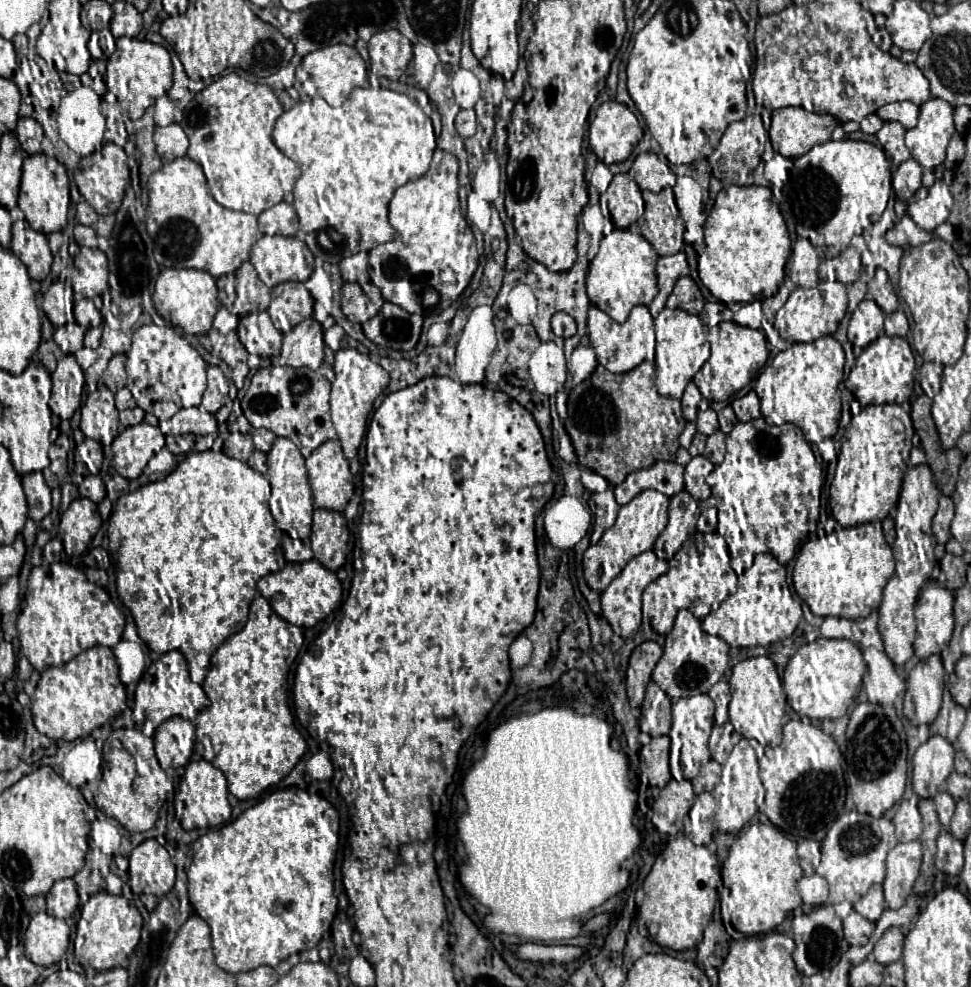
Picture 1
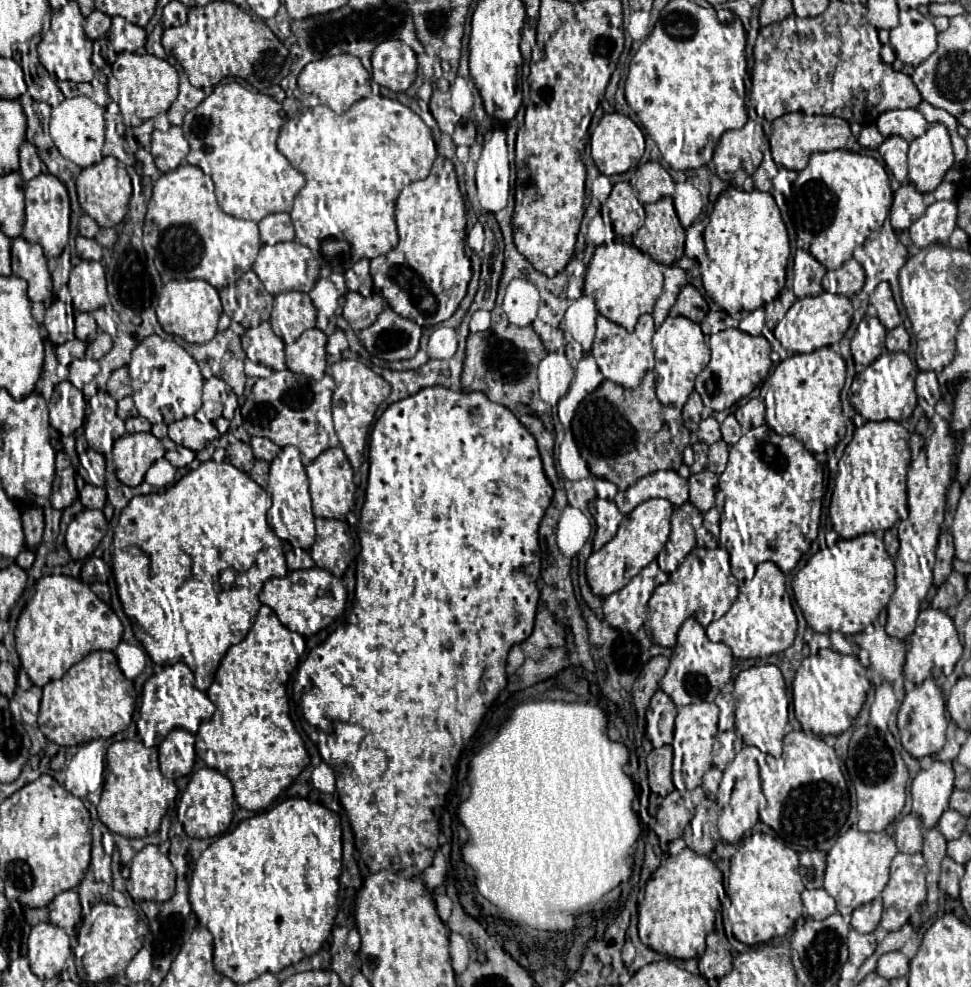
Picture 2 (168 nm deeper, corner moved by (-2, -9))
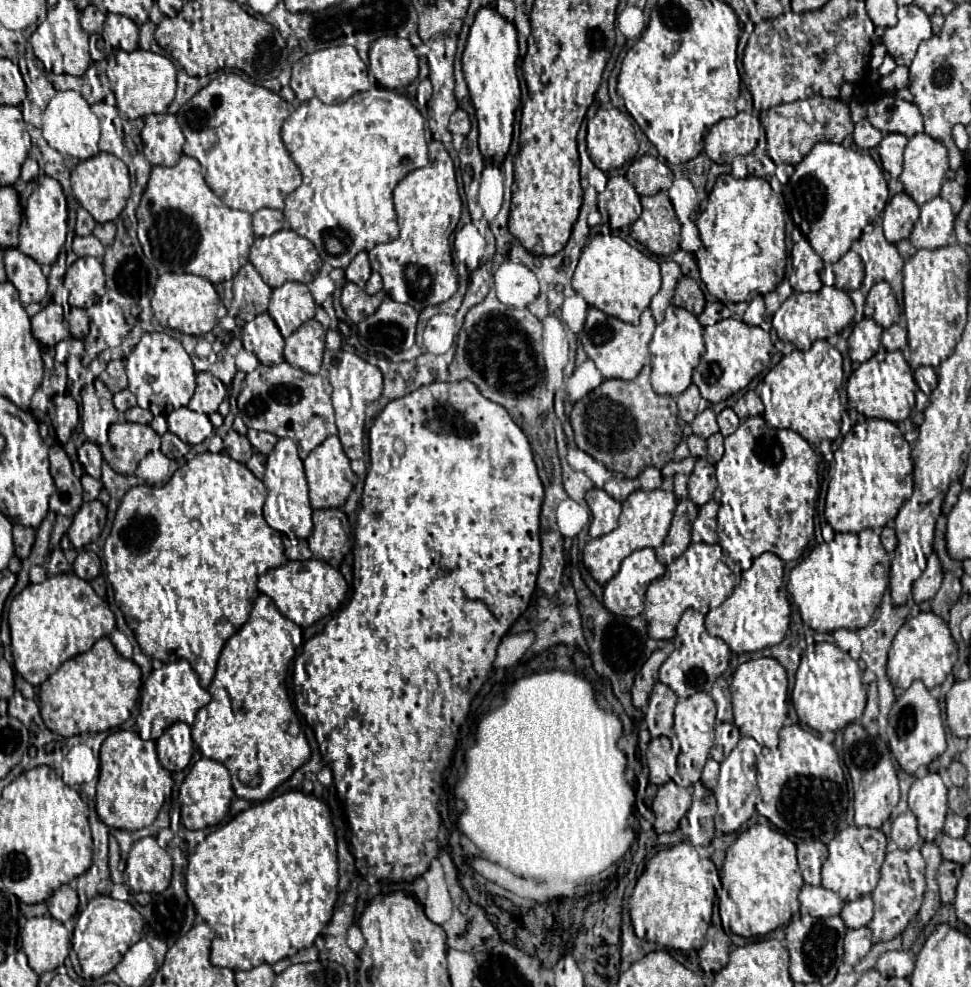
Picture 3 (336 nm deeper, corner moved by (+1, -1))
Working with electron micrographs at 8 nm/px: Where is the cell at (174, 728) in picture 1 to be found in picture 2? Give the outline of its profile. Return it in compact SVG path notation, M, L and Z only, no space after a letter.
M172 730L158 748L160 770L166 778L176 780L190 774L194 766L194 736L186 730Z

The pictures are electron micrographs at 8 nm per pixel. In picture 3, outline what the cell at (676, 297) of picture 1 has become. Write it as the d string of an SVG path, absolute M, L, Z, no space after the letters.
M681 276L677 282L677 290L675 290L671 304L681 306L681 308L693 312L695 316L699 316L703 312L703 306L705 306L705 296L693 278Z

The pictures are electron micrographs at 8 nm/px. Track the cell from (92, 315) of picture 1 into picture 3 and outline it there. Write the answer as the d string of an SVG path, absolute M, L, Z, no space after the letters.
M71 308L69 312L69 328L73 338L85 338L89 334L89 316L83 308Z

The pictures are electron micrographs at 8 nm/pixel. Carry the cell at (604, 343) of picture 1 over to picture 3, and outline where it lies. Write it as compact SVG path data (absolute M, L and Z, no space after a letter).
M589 308L587 322L583 332L579 334L579 340L589 356L589 360L595 362L603 378L621 378L621 380L633 380L645 364L649 364L651 354L649 354L649 342L655 330L655 320L651 316L651 310L643 310L641 322L637 326L627 324L619 318L607 316L605 312L597 308Z

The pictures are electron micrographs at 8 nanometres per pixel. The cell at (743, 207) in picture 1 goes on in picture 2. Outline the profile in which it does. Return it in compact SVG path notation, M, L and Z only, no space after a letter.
M728 186L716 200L710 222L704 230L706 252L720 268L718 280L704 284L706 294L728 314L756 310L774 302L784 288L790 244L780 210L768 192L744 192Z

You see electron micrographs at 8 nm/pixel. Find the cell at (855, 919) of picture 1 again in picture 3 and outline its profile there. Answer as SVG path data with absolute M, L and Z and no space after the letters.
M857 928L847 930L845 934L845 962L855 966L871 948L871 930L869 928Z

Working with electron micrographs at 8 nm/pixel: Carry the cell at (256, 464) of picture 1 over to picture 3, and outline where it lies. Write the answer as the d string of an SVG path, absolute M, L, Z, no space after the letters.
M253 454L247 462L247 468L257 476L257 478L263 478L263 472L265 472L265 460L267 456L265 454Z

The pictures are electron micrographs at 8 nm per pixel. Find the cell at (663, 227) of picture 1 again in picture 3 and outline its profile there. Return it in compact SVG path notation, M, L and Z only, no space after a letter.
M667 190L655 196L643 196L643 214L631 228L631 236L657 256L667 256L679 250L681 224L675 216Z

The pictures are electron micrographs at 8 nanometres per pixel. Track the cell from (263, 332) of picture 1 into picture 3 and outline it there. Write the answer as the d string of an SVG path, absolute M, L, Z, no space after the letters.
M259 314L255 320L247 322L241 329L241 340L243 347L265 366L275 366L285 360L281 332L269 314Z

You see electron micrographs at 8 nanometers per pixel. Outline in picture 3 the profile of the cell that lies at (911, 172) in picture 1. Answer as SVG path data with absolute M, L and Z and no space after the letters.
M905 192L895 194L883 210L883 230L889 242L907 238L919 218L919 204Z

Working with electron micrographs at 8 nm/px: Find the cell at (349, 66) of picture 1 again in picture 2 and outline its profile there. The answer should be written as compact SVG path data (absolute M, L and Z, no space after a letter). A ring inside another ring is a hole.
M338 54L332 58L322 58L322 60L316 60L304 66L297 79L295 95L308 108L316 108L324 104L332 108L336 114L342 114L354 102L370 96L370 74L362 66L362 62L352 54ZM298 80L300 80L300 88L304 86L304 88L310 88L312 92L302 92L298 88Z

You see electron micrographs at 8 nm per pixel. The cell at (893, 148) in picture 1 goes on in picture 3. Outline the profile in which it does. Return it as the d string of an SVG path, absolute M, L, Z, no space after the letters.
M885 134L881 144L877 146L879 156L881 156L881 166L893 176L899 178L901 168L903 168L903 150L905 150L907 138L903 134Z

